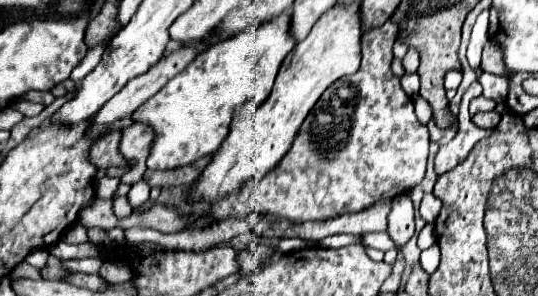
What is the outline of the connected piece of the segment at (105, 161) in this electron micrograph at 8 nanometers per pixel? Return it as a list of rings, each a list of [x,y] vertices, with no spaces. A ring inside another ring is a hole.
[[[111,131],[109,135],[105,135],[105,139],[99,139],[97,143],[91,145],[89,161],[97,169],[109,169],[109,167],[127,165],[123,155],[117,151],[117,143],[119,143],[119,131]]]

